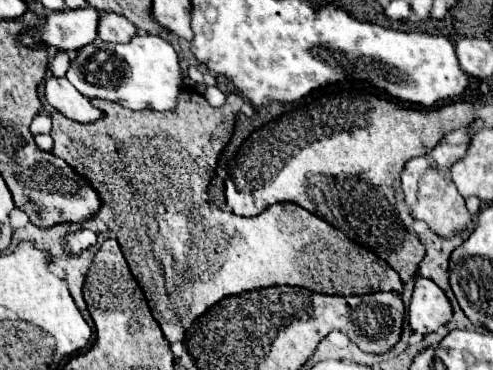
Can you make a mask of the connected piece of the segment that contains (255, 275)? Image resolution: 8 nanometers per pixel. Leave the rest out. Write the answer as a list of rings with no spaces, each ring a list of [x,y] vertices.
[[[187,88],[179,94],[179,102],[173,112],[135,112],[103,98],[91,98],[91,104],[103,110],[103,118],[99,118],[99,122],[71,122],[63,114],[53,112],[53,154],[63,158],[99,194],[101,208],[97,210],[97,218],[101,218],[115,232],[125,260],[145,292],[151,314],[161,326],[169,344],[183,340],[193,320],[225,296],[255,288],[287,284],[319,294],[341,296],[371,294],[379,290],[391,290],[397,294],[403,292],[399,274],[387,262],[357,246],[343,232],[293,202],[275,204],[271,206],[271,214],[259,214],[255,218],[241,218],[233,212],[223,212],[209,206],[205,196],[207,184],[215,174],[223,146],[233,134],[235,116],[243,110],[251,110],[241,96],[229,94],[221,108],[213,108],[203,94]]]

